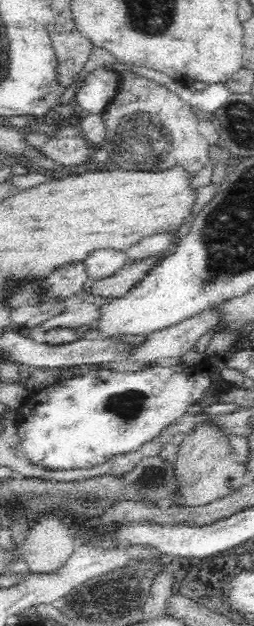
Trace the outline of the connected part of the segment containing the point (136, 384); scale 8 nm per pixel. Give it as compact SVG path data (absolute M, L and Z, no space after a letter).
M198 363L186 365L148 366L141 371L126 373L114 369L94 369L86 375L74 375L70 379L52 381L50 387L32 392L17 411L20 420L16 426L19 443L26 457L37 466L50 469L86 469L108 461L113 455L132 454L144 443L157 437L175 419L184 416L188 407L197 404L206 393L225 394L236 386L220 377L220 369Z

